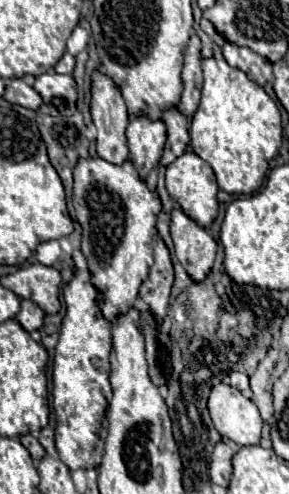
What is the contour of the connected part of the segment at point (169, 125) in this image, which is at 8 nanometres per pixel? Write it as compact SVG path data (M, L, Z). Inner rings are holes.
M170 109L166 111L166 147L164 147L164 155L162 155L162 161L160 165L162 167L168 167L174 159L178 159L188 143L190 143L190 135L188 135L188 121L186 117L178 111L178 109Z

